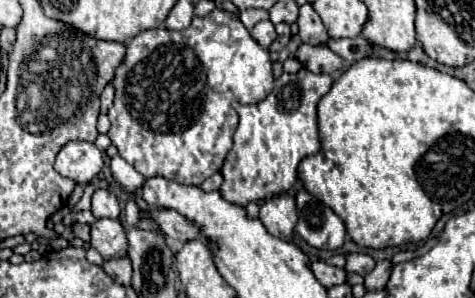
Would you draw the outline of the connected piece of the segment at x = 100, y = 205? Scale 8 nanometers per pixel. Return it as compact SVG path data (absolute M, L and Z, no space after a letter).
M97 188L91 198L91 212L95 218L117 218L121 210L115 194L111 194L107 188Z

